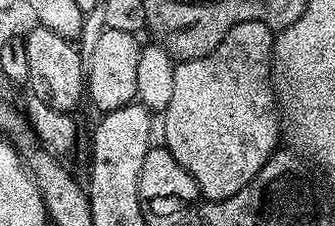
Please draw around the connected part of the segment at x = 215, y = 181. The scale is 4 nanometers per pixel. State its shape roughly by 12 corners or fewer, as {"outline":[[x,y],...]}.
{"outline":[[232,27],[173,68],[163,145],[206,200],[283,132],[274,28]]}

